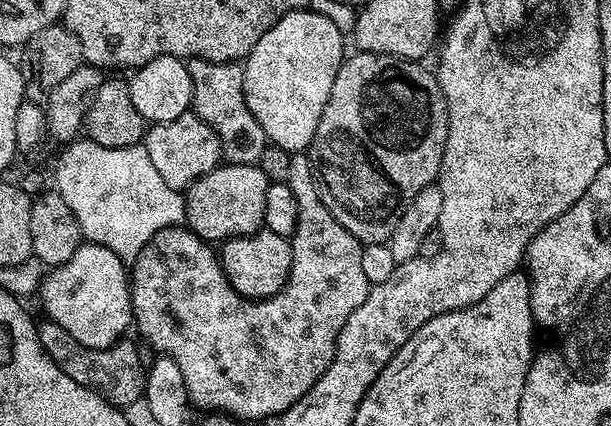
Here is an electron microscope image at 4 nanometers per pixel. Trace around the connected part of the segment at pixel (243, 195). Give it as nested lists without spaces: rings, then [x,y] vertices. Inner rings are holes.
[[[220,163],[218,168],[197,178],[186,189],[186,227],[208,242],[232,240],[234,236],[248,236],[260,231],[264,227],[265,190],[268,183],[267,175],[258,164]]]

